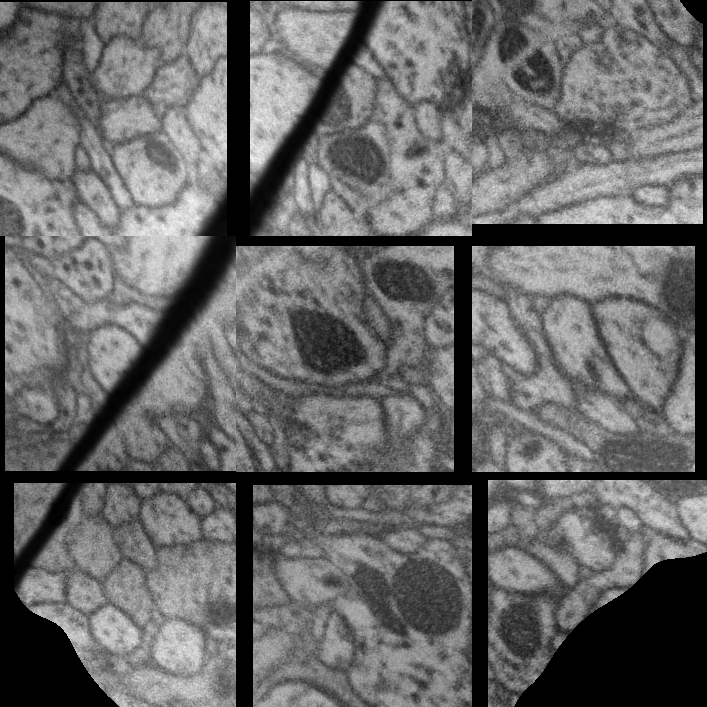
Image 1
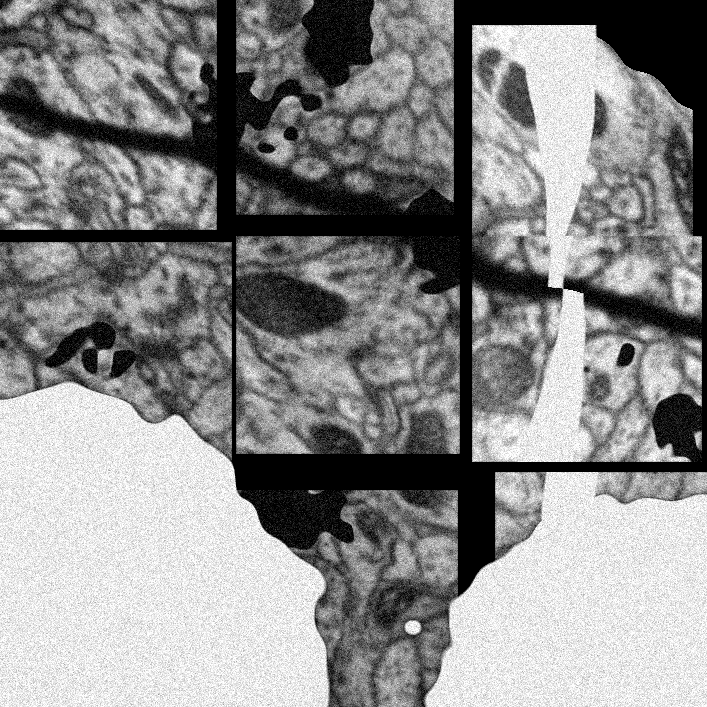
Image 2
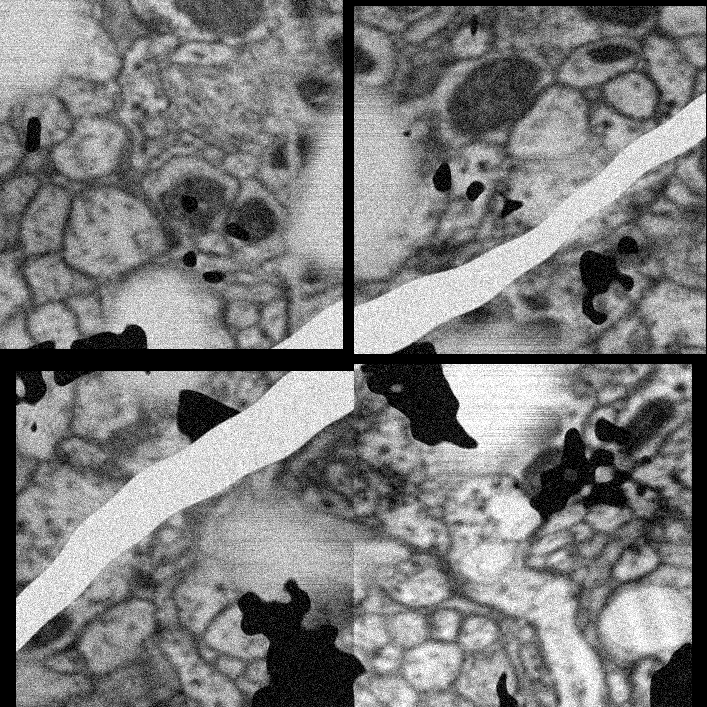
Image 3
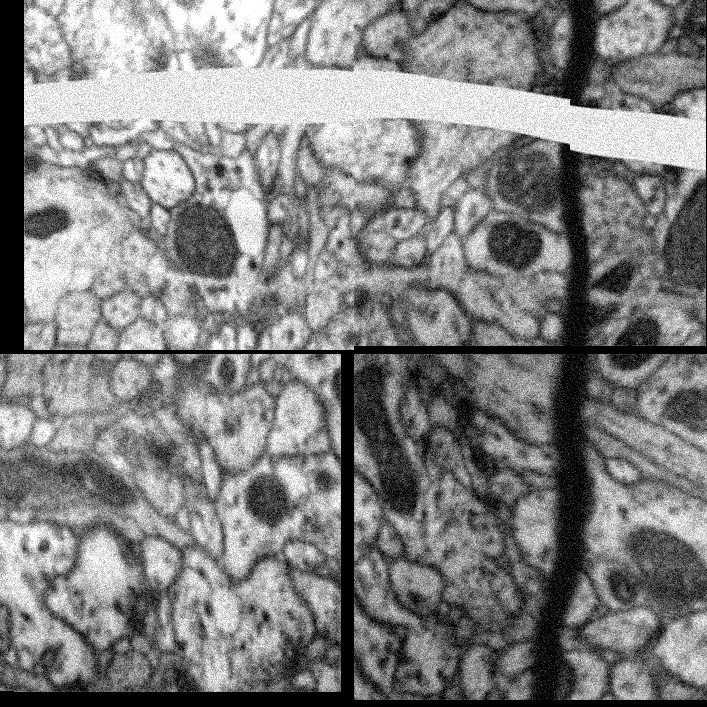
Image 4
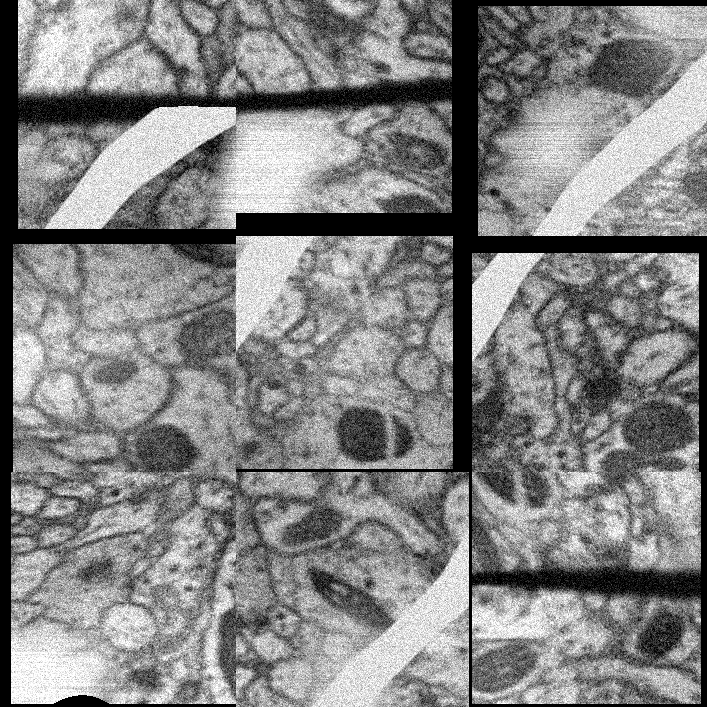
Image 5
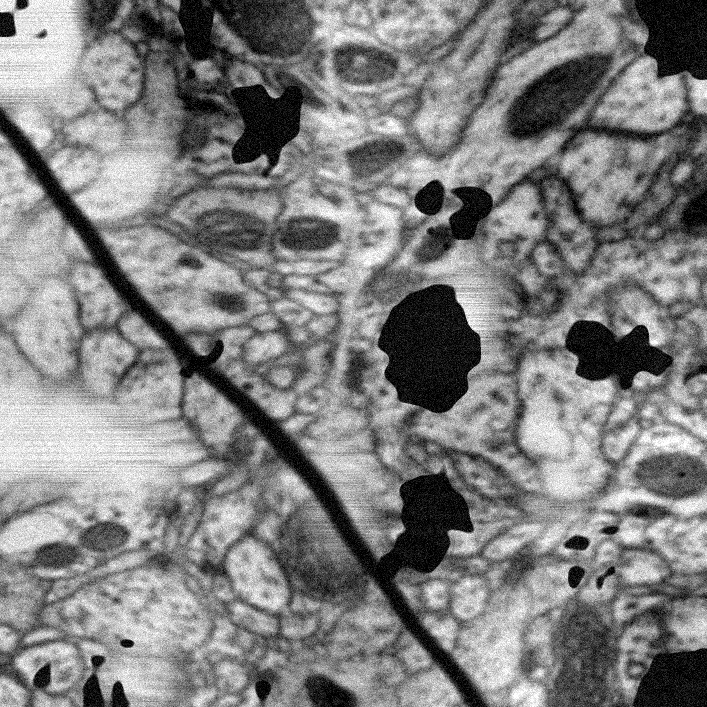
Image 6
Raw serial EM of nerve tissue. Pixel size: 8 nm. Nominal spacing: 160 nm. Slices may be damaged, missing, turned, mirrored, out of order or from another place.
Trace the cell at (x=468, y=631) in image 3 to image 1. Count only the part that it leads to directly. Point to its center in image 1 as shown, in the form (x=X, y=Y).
(x=221, y=526)

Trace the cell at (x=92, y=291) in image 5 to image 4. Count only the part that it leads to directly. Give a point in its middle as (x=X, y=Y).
(x=470, y=60)

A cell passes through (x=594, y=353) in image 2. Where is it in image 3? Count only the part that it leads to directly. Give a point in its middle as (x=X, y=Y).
(x=106, y=403)

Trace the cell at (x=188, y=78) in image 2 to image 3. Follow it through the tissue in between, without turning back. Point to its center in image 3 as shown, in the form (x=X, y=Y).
(x=639, y=560)

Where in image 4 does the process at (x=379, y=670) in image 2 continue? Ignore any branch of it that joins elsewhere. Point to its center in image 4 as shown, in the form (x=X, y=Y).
(x=638, y=28)

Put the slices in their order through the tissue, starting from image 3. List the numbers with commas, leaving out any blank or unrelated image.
3, 4, 6, 1, 5, 2

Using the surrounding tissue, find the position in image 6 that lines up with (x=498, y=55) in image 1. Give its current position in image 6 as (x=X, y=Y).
(x=314, y=81)

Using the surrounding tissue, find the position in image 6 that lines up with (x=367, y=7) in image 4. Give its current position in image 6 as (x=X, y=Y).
(x=121, y=341)

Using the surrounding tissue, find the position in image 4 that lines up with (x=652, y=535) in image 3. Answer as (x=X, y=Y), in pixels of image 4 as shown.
(x=194, y=586)

